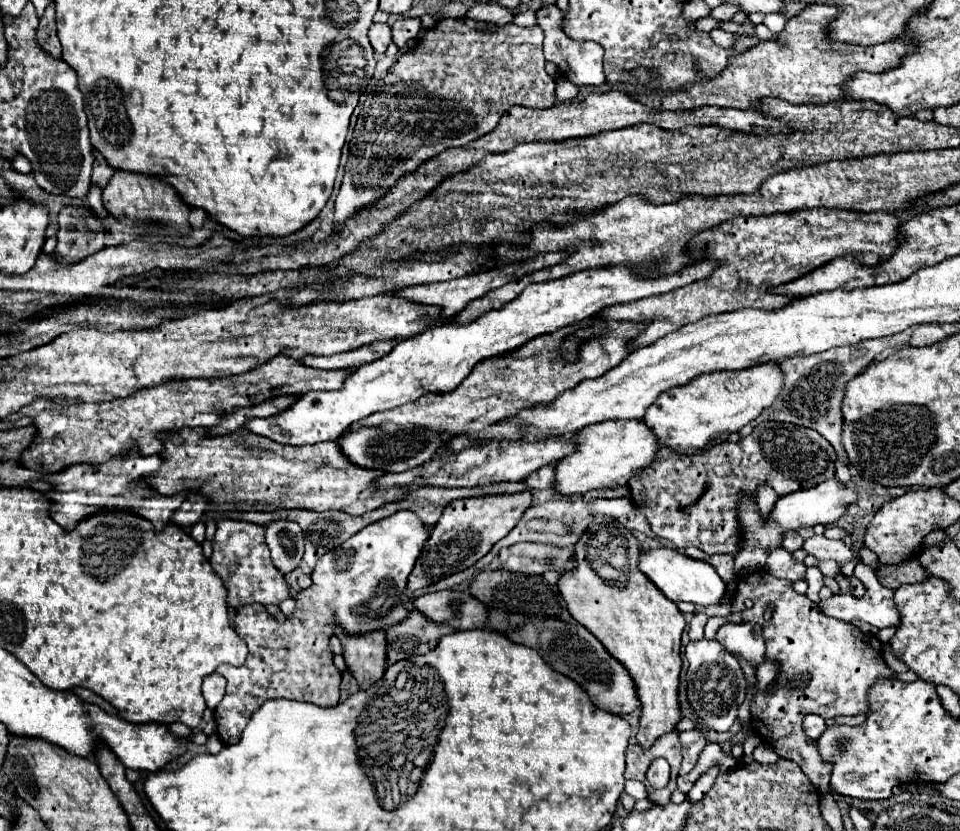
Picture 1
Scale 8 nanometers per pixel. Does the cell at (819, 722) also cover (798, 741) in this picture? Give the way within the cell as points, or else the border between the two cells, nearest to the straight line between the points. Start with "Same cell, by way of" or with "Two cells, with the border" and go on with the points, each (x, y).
Two cells, with the border (816, 740), (811, 739), (805, 733), (802, 727), (805, 715), (820, 715), (825, 720)

